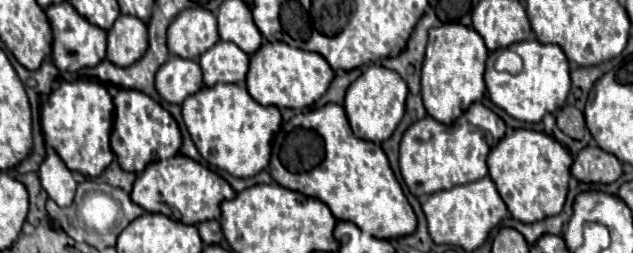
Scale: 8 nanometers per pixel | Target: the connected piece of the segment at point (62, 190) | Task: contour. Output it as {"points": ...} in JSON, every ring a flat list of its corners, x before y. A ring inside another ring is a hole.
{"points":[[48,148,48,156,40,166,40,182,42,188,48,192,48,196,58,204,58,206,70,206,74,200,76,192,76,180,72,172,66,168,62,158]]}

